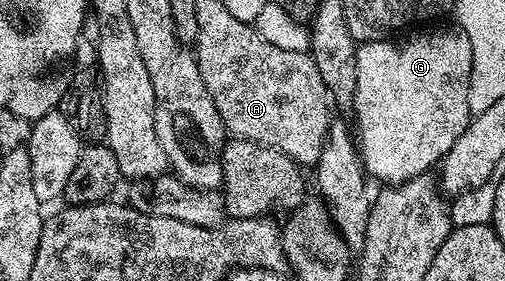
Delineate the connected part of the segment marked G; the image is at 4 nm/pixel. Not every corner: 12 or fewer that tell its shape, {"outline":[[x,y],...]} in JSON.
{"outline":[[458,29],[356,49],[366,174],[430,172],[473,118]]}

